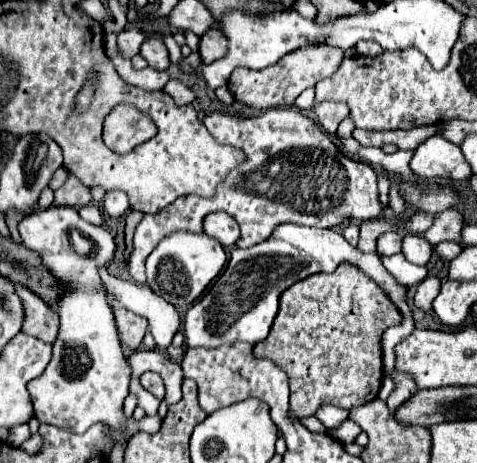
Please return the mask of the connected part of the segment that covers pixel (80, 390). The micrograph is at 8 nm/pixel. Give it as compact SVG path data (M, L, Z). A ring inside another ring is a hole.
M50 206L36 210L30 218L22 218L18 232L28 250L40 254L44 268L54 274L54 278L64 286L58 300L60 332L54 342L54 354L42 376L28 384L30 398L34 402L34 416L44 424L54 424L72 432L86 432L96 422L106 422L112 426L114 440L120 440L120 428L126 426L126 438L138 430L156 434L161 428L162 418L158 414L145 416L136 422L124 418L122 404L128 396L130 368L126 366L120 338L114 324L114 314L108 304L108 292L98 276L100 268L106 268L116 252L112 234L102 228L88 224L78 216L76 208ZM80 230L94 242L94 252L90 256L78 256L68 242L68 232Z

